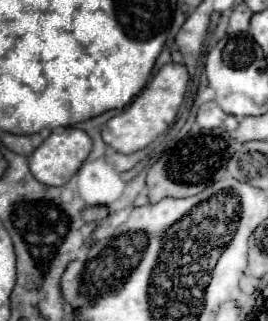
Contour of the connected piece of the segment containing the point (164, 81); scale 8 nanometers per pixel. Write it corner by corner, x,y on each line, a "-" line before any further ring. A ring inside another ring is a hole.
179,63
163,65
157,71
157,75
151,79
151,83
133,99
133,103
123,113
111,117
103,125
103,141
111,149
125,153
125,155
141,151
147,145
151,145
161,133
169,129
169,125
173,125
175,115
183,103
187,81
189,81
189,75
187,75
185,65
179,65

